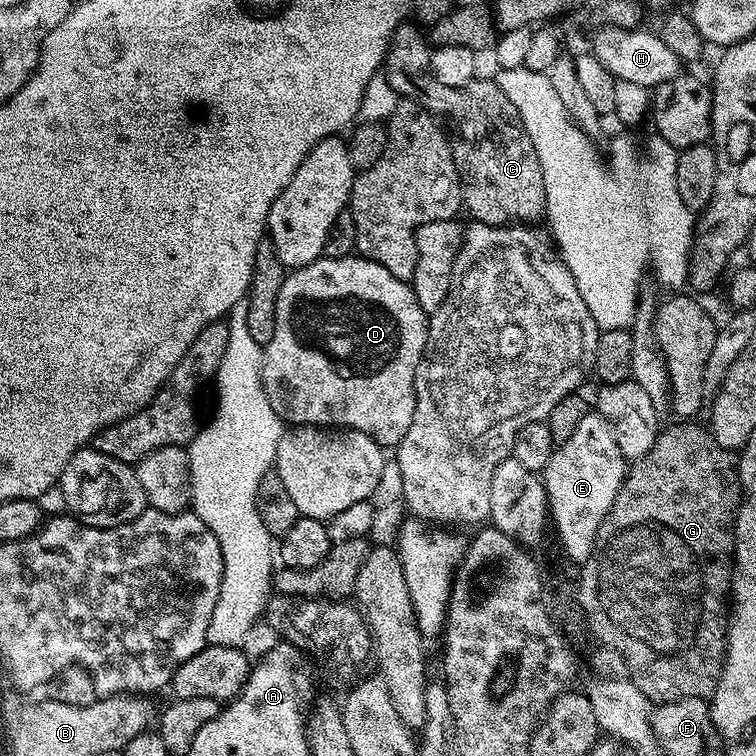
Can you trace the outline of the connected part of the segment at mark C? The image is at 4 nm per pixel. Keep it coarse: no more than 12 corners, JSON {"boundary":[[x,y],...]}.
{"boundary":[[412,22],[382,76],[450,133],[477,224],[545,215],[546,182],[514,102],[491,79],[446,86]]}

